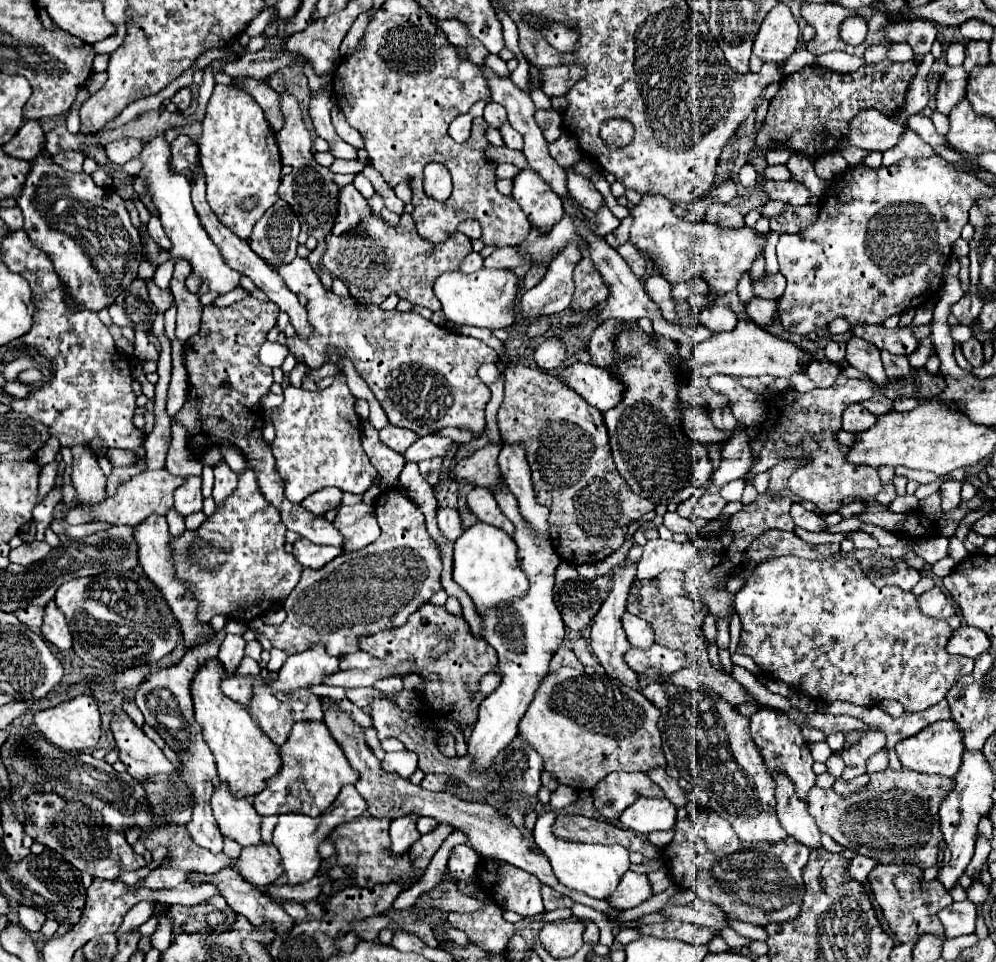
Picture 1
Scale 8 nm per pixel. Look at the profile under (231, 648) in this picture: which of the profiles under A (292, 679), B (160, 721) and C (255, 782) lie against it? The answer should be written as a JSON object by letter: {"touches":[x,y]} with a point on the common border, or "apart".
{"A":"apart","B":{"touches":[220,645]},"C":{"touches":[223,665]}}

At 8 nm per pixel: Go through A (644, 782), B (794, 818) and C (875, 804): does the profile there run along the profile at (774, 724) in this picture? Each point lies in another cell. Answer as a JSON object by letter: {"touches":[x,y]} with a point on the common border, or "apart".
{"A":"apart","B":{"touches":[791,783]},"C":{"touches":[808,791]}}

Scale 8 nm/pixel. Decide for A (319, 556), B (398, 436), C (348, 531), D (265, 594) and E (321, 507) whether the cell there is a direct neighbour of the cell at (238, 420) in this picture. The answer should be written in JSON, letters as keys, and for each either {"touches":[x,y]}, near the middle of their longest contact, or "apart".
{"A":{"touches":[322,544]},"B":"apart","C":{"touches":[339,533]},"D":{"touches":[263,492]},"E":{"touches":[310,511]}}

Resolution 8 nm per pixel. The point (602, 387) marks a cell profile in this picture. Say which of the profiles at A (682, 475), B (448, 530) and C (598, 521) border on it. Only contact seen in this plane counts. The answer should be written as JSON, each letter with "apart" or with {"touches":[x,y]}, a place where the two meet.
{"A":{"touches":[620,393]},"B":"apart","C":{"touches":[579,395]}}

